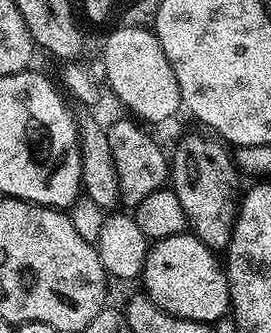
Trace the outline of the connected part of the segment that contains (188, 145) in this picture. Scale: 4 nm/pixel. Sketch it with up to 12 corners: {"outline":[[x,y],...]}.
{"outline":[[199,131],[170,152],[190,234],[226,249],[241,175],[228,144]]}

